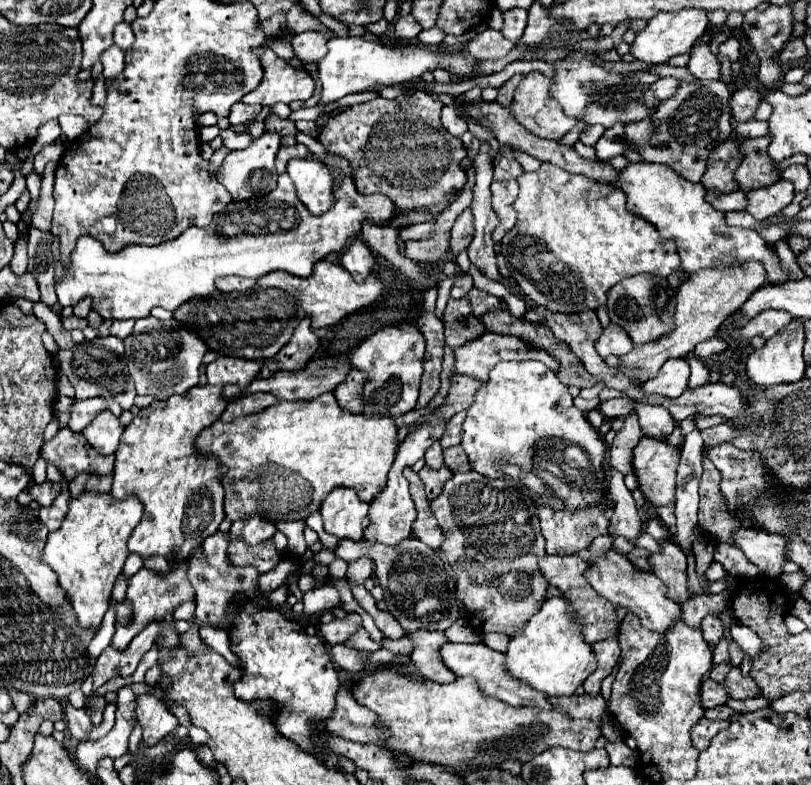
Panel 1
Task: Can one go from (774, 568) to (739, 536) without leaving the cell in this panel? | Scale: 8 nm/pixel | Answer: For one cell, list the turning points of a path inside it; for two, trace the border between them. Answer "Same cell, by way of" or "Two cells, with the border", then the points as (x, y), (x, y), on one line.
Same cell, by way of (760, 551)

